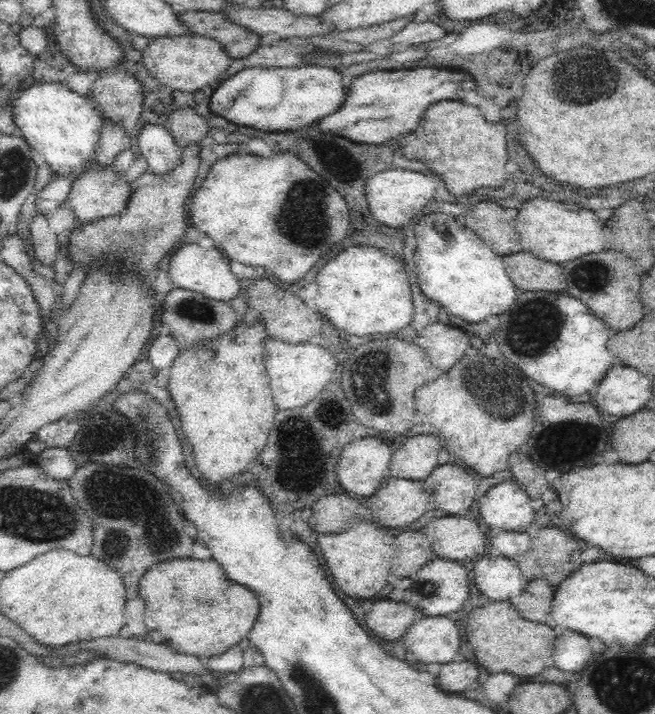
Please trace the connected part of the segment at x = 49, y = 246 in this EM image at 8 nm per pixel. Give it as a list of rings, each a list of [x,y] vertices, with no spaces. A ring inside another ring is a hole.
[[[38,213],[29,223],[34,255],[43,265],[52,266],[56,258],[59,241],[57,234],[50,228],[48,215]]]

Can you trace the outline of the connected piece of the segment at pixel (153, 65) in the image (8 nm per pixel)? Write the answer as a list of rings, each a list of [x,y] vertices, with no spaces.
[[[193,34],[176,37],[152,37],[150,44],[141,53],[143,65],[150,76],[160,84],[180,92],[194,92],[204,88],[216,80],[220,73],[226,71],[232,60],[216,39]]]

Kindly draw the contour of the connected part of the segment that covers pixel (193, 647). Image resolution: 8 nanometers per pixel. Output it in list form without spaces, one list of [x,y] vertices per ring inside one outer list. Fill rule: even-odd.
[[[170,558],[152,564],[139,580],[138,594],[144,600],[144,622],[149,640],[170,647],[178,654],[191,654],[205,660],[210,656],[224,654],[234,644],[240,644],[252,630],[259,612],[258,597],[252,589],[228,578],[224,569],[214,559],[196,560]]]

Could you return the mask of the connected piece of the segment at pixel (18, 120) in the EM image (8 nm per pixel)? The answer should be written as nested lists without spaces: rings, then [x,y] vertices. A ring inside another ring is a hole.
[[[36,82],[32,86],[23,85],[12,100],[12,115],[17,133],[26,139],[30,148],[44,156],[54,174],[80,174],[94,158],[102,119],[94,113],[84,97],[64,83]]]

